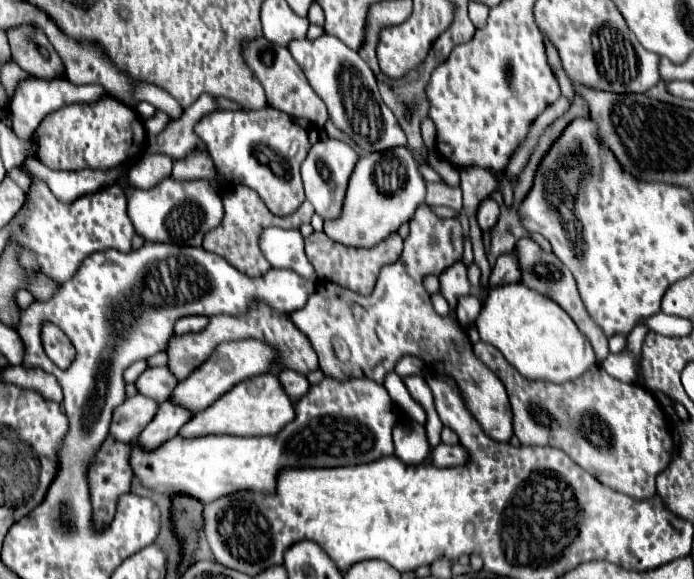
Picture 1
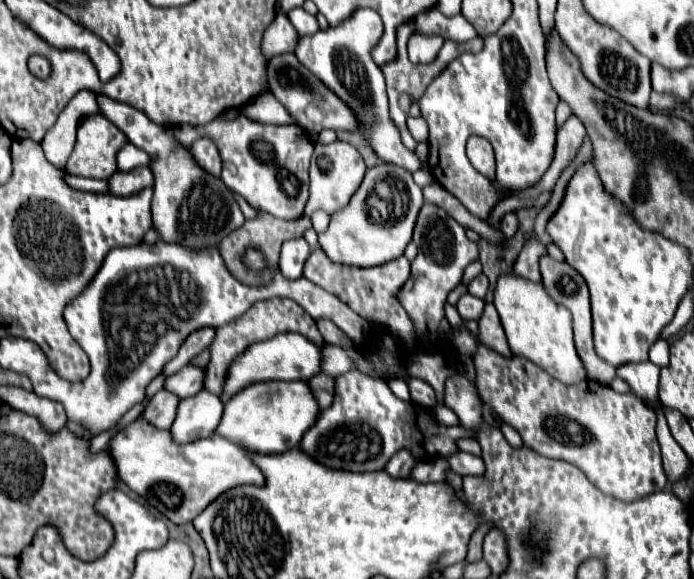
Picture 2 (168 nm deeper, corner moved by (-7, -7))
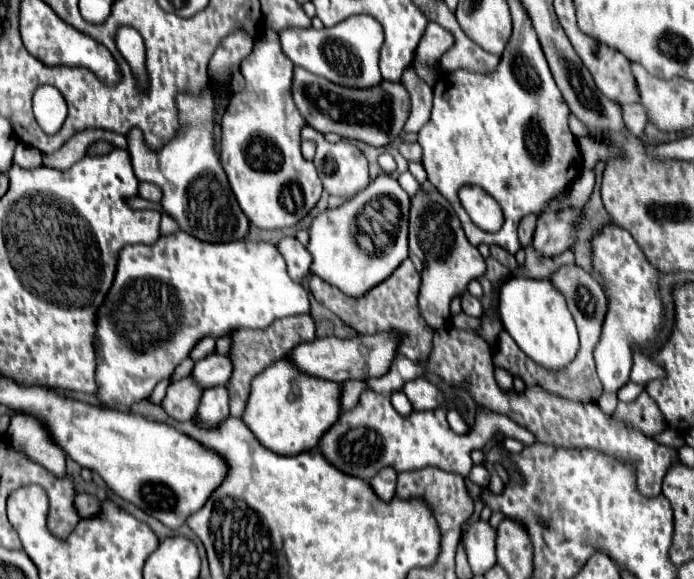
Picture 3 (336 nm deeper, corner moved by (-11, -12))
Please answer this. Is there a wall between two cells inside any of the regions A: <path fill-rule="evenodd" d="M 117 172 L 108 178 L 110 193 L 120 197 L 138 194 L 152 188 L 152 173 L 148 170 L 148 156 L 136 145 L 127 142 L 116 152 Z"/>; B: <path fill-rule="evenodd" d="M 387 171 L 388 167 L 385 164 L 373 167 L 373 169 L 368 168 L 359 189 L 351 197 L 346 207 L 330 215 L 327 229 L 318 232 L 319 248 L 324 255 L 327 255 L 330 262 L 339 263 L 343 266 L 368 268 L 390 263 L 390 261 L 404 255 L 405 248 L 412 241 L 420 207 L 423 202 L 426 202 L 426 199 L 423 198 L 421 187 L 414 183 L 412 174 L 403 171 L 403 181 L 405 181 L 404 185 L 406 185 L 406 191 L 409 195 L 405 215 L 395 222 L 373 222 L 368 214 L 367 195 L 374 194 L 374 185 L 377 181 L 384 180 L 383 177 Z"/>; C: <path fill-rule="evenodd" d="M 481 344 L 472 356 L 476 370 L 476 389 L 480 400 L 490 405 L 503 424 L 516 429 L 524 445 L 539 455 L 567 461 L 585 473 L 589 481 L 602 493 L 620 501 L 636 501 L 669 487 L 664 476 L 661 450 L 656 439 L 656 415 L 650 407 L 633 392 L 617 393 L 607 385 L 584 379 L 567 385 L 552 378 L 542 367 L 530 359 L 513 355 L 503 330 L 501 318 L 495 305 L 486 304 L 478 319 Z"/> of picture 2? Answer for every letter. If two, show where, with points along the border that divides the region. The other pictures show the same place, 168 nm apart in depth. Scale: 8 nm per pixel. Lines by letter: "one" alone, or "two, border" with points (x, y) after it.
A: two, border (147, 166), (137, 166), (128, 171), (117, 172)
B: one
C: two, border (481, 343), (492, 348), (502, 356), (514, 356)

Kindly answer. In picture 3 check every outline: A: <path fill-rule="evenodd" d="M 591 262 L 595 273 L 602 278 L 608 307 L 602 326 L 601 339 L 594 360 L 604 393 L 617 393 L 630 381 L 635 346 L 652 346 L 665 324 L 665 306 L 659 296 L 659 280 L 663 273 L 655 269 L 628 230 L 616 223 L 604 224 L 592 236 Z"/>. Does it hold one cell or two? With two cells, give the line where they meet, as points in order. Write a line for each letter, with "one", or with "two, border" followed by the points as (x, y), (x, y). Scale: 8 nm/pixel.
A: one

